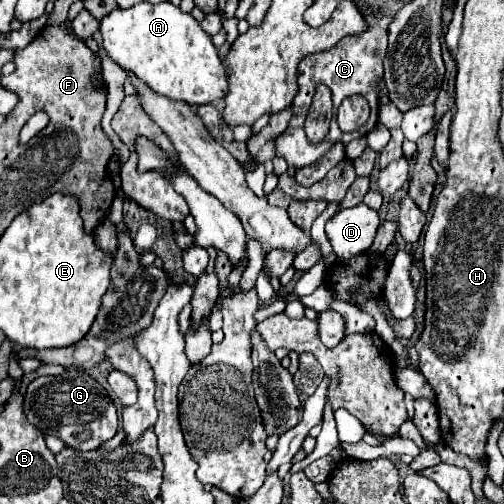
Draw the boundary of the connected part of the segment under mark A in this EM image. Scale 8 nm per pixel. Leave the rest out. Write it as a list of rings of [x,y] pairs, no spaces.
[[[143,1],[129,9],[115,9],[101,19],[99,31],[101,47],[107,51],[107,55],[127,73],[133,73],[137,79],[143,79],[143,83],[147,83],[147,87],[151,87],[155,93],[191,105],[213,103],[227,95],[227,73],[209,33],[205,33],[189,13],[183,13],[173,3],[165,1],[153,5],[149,1]]]

